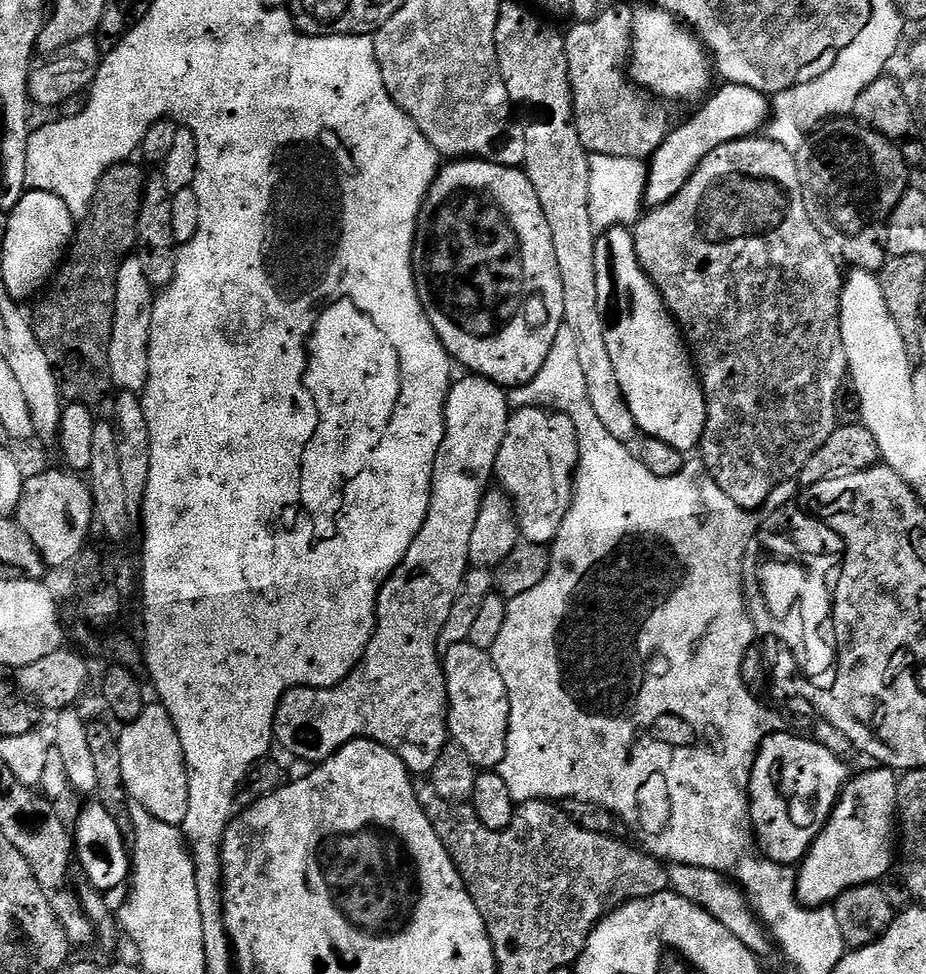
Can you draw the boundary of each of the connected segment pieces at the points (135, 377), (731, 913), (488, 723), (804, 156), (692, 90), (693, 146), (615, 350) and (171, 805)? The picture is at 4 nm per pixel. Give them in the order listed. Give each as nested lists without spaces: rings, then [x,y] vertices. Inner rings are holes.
[[[129,258],[118,270],[118,290],[114,310],[114,330],[110,338],[110,374],[120,392],[143,393],[150,374],[150,334],[154,289],[138,258]]]
[[[672,864],[668,868],[668,882],[671,891],[677,892],[682,898],[694,902],[699,908],[718,918],[718,922],[722,922],[722,926],[726,926],[726,930],[730,930],[730,934],[741,940],[757,958],[765,958],[764,956],[774,952],[774,941],[769,936],[768,929],[752,911],[739,884],[729,880],[720,872],[689,864]]]
[[[467,642],[447,649],[442,656],[444,681],[448,687],[448,735],[476,763],[477,769],[496,770],[506,758],[510,726],[510,702],[506,682],[485,649]]]
[[[833,118],[821,124],[794,155],[798,162],[798,178],[802,182],[810,222],[814,222],[818,234],[822,234],[832,255],[845,265],[852,264],[848,266],[853,269],[879,273],[886,259],[884,231],[888,229],[888,220],[904,193],[910,188],[910,165],[899,148],[890,143],[881,132],[875,132],[873,128],[868,128],[855,119]]]
[[[652,2],[642,5],[641,8],[637,7],[632,17],[634,26],[632,27],[630,79],[637,89],[664,102],[696,99],[699,101],[707,97],[713,87],[714,65],[700,37],[677,20],[672,13],[657,8]]]
[[[727,82],[719,86],[721,88],[717,87],[685,124],[680,124],[677,128],[675,125],[669,131],[662,146],[658,146],[656,153],[647,161],[648,181],[644,191],[644,203],[649,209],[673,200],[678,190],[682,190],[682,186],[690,182],[706,154],[714,154],[714,150],[718,146],[726,146],[726,142],[755,137],[759,133],[756,131],[759,128],[761,131],[767,125],[770,119],[770,100],[765,93],[750,90],[750,86],[738,86]]]
[[[627,227],[606,228],[597,235],[594,274],[598,278],[598,310],[604,323],[606,351],[614,361],[618,386],[622,386],[637,429],[685,454],[691,453],[691,448],[699,449],[706,426],[700,377],[680,325],[638,262],[634,238]]]
[[[159,702],[149,703],[136,720],[123,725],[119,738],[122,778],[129,797],[150,810],[158,822],[183,825],[188,809],[188,767],[182,754],[178,730],[164,705]]]

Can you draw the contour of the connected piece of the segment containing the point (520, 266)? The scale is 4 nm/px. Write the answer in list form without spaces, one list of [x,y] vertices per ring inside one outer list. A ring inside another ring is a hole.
[[[456,158],[445,163],[430,186],[428,198],[420,207],[416,223],[416,241],[412,251],[412,272],[416,275],[418,298],[422,302],[426,318],[430,318],[430,326],[434,326],[442,346],[459,367],[461,364],[462,367],[468,368],[464,370],[469,373],[483,376],[484,379],[492,380],[508,390],[530,382],[530,378],[534,378],[534,374],[542,370],[542,362],[546,362],[546,354],[550,354],[550,346],[554,346],[558,330],[564,327],[562,278],[558,274],[558,262],[554,258],[554,238],[550,238],[550,225],[546,223],[546,214],[542,214],[542,202],[538,202],[538,194],[534,194],[534,186],[523,170],[475,158]]]

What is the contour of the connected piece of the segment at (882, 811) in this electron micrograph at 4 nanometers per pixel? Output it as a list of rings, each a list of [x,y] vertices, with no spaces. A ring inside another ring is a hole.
[[[873,767],[873,772],[864,772],[861,776],[853,775],[844,786],[828,825],[821,830],[812,844],[808,855],[798,868],[796,897],[806,908],[823,908],[831,905],[846,890],[863,884],[875,884],[883,881],[883,876],[894,868],[894,829],[898,824],[896,799],[898,798],[898,776],[891,768]]]

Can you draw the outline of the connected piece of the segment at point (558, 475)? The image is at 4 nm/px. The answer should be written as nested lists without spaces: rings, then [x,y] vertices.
[[[547,406],[538,408],[518,408],[508,417],[506,438],[498,450],[495,479],[500,480],[499,487],[507,492],[513,508],[516,510],[516,526],[521,537],[529,544],[551,545],[556,539],[562,522],[572,509],[572,485],[576,475],[576,465],[580,462],[578,434],[574,422],[563,412],[557,412]]]

